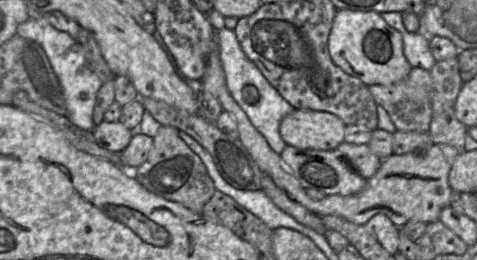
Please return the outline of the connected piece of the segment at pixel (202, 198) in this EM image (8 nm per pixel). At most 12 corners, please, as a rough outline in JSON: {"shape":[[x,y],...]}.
{"shape":[[162,126],[132,171],[147,190],[202,213],[216,188],[200,157]]}

